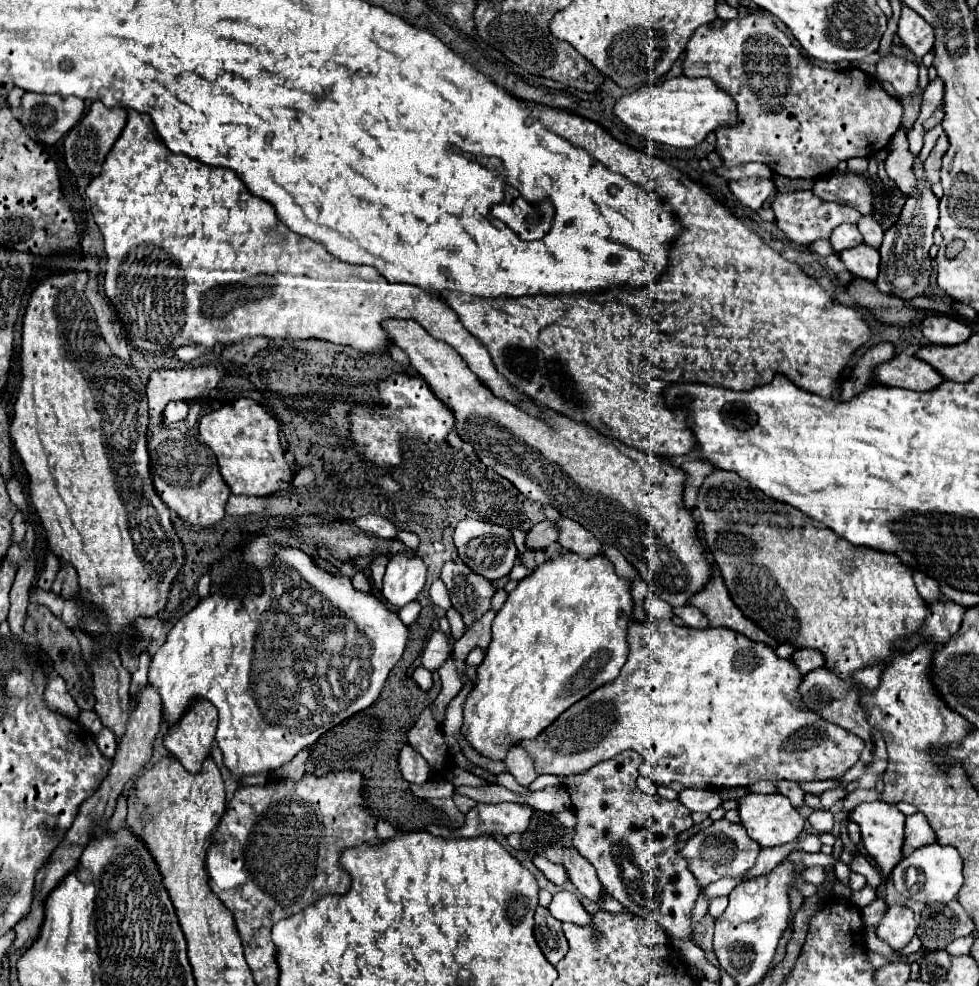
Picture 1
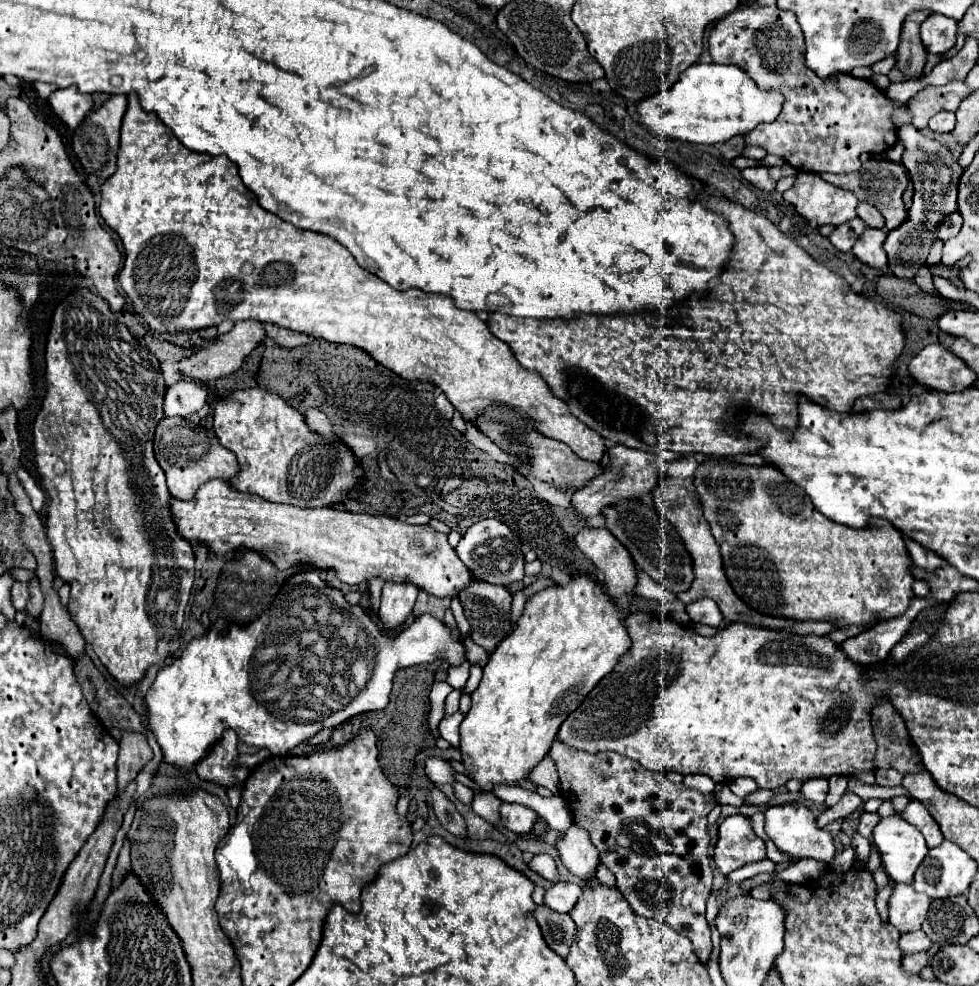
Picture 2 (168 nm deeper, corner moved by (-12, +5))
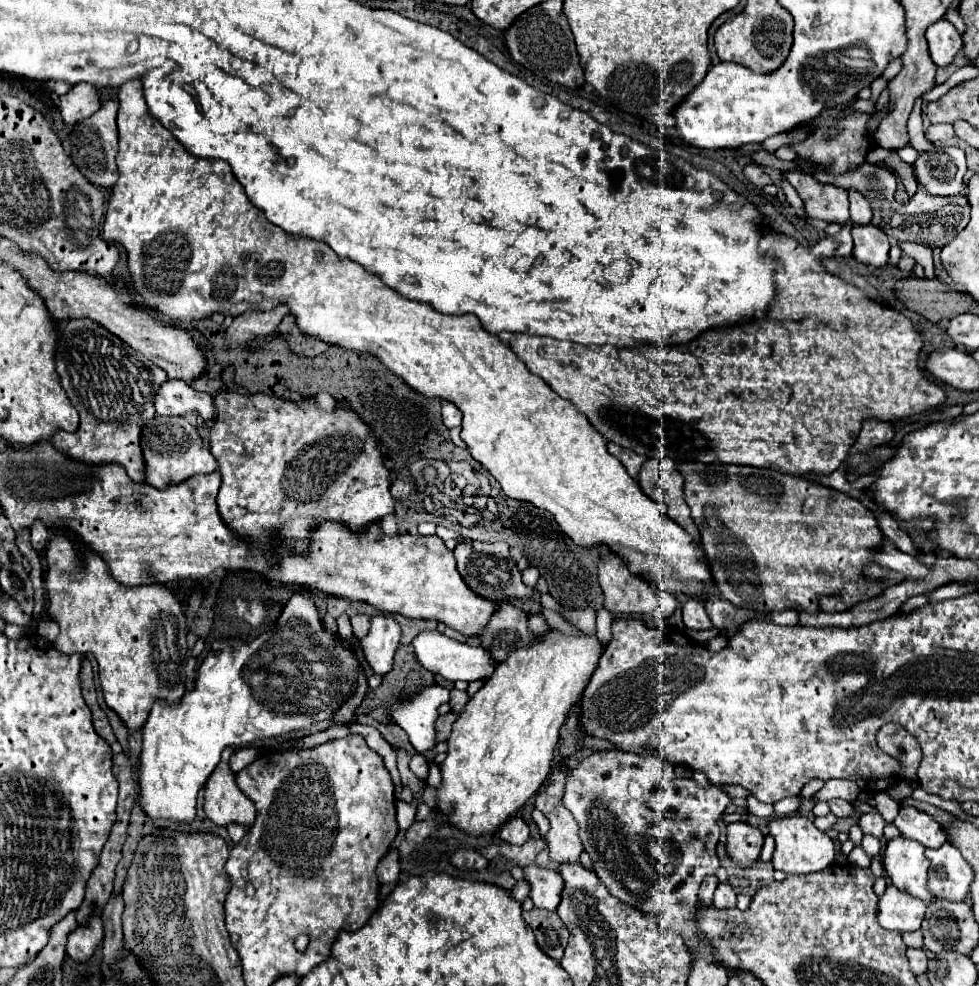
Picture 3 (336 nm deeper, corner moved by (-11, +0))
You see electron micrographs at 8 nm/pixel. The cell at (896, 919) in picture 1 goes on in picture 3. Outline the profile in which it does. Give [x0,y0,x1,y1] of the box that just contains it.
[878,884,926,932]

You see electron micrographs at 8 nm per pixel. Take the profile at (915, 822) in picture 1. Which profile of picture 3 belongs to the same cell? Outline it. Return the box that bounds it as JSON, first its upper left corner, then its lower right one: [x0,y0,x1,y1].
[894,806,948,848]

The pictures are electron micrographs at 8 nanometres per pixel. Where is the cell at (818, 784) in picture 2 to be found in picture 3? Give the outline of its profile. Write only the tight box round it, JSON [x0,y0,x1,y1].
[828,798,854,818]

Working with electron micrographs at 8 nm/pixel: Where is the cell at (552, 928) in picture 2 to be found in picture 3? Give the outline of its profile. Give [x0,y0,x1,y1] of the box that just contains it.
[522,908,570,960]

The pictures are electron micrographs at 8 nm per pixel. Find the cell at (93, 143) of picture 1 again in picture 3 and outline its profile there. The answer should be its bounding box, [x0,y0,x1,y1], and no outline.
[70,100,118,188]

